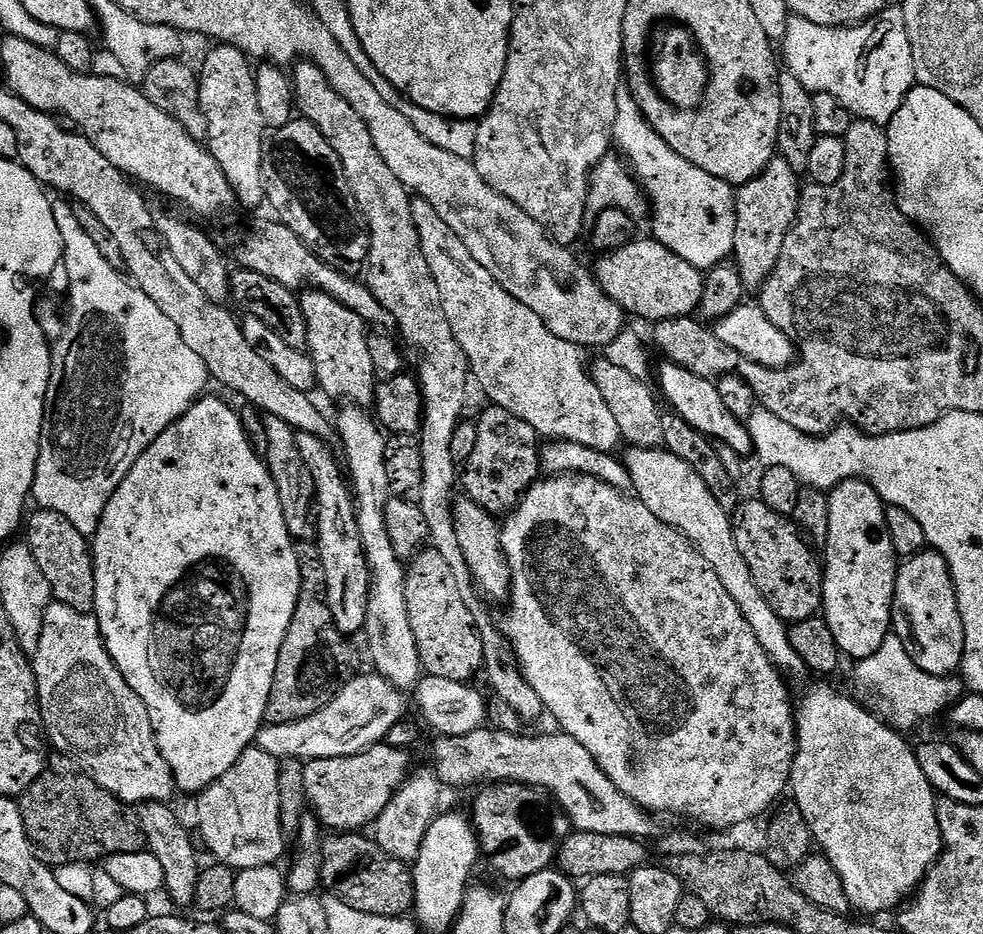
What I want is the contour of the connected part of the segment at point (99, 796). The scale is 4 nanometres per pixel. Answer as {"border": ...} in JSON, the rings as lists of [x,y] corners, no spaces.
{"border":[[[80,766],[74,768],[45,767],[44,772],[19,797],[20,813],[26,826],[26,834],[39,860],[59,870],[67,864],[99,865],[109,856],[143,852],[148,847],[147,836],[139,824],[137,813],[129,805],[115,797],[109,790],[88,776]]]}

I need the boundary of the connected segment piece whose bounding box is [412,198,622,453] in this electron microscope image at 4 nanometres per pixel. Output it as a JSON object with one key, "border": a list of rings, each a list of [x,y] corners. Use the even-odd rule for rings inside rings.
{"border":[[[416,198],[412,202],[414,226],[418,230],[418,238],[422,250],[426,254],[426,266],[430,266],[430,274],[434,274],[434,282],[438,282],[438,294],[442,294],[442,306],[450,326],[454,330],[454,338],[462,346],[468,359],[471,375],[480,383],[480,388],[489,396],[491,403],[498,408],[510,410],[522,422],[534,426],[541,437],[552,440],[569,440],[582,446],[590,446],[594,450],[615,453],[616,447],[622,444],[620,427],[613,411],[602,398],[602,390],[597,386],[590,371],[589,361],[584,361],[585,349],[574,342],[566,342],[566,338],[558,338],[530,310],[514,298],[514,294],[506,291],[502,285],[486,270],[486,266],[474,262],[474,254],[466,250],[462,238],[442,222],[442,214],[430,206],[430,202]]]}

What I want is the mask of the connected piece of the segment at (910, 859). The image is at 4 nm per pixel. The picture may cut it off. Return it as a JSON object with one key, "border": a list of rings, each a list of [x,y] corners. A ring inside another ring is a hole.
{"border":[[[816,684],[804,697],[799,697],[796,714],[796,757],[792,763],[792,779],[790,781],[790,796],[802,812],[803,818],[809,824],[812,839],[818,845],[819,851],[838,870],[838,878],[842,878],[842,886],[846,886],[846,898],[853,909],[869,912],[869,917],[876,918],[879,912],[899,909],[915,893],[924,882],[929,868],[935,864],[944,850],[944,839],[940,833],[940,823],[936,813],[938,793],[930,786],[926,774],[922,774],[922,766],[918,762],[914,748],[907,744],[905,737],[885,722],[879,715],[871,716],[860,704],[855,704],[848,696],[843,696],[836,688],[828,684]]]}

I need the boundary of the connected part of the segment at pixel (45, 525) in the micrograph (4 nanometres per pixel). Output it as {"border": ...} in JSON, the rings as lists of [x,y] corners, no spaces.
{"border":[[[36,510],[26,520],[27,527],[40,528],[40,540],[44,545],[38,548],[36,557],[38,566],[46,574],[46,582],[50,582],[52,595],[61,604],[69,604],[74,610],[91,613],[96,603],[96,587],[94,586],[94,570],[92,569],[92,550],[89,541],[84,540],[84,532],[69,524],[68,519],[57,512]]]}

